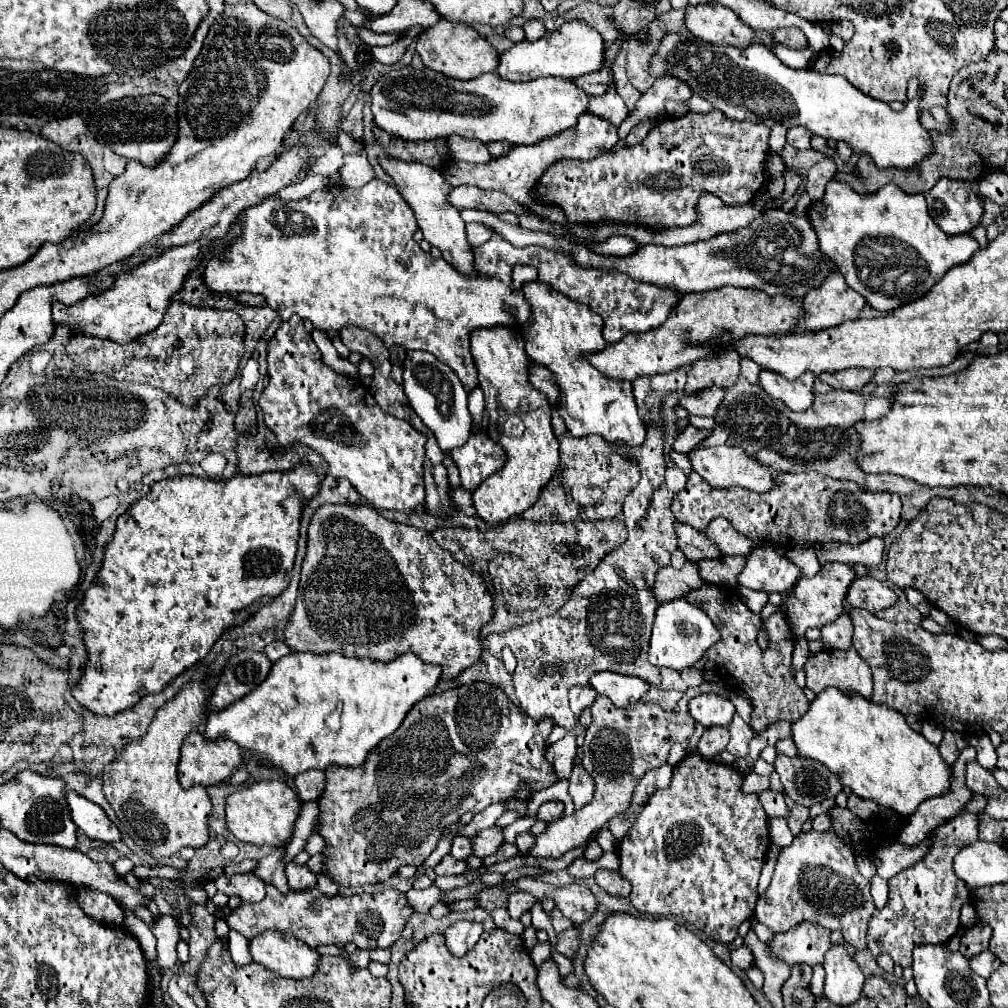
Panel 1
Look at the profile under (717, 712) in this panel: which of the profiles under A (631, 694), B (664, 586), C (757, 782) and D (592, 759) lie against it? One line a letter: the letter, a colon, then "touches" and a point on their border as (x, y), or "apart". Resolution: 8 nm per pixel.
A: apart
B: apart
C: apart
D: touches (691, 716)

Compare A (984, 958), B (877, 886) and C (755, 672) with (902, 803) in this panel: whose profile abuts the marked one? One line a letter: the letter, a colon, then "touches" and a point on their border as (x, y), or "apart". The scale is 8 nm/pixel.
A: apart
B: apart
C: touches (803, 715)

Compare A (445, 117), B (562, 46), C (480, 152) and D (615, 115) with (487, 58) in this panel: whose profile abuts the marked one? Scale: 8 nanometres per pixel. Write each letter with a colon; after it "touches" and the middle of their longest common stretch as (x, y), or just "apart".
A: touches (455, 77)
B: touches (496, 62)
C: apart
D: apart

